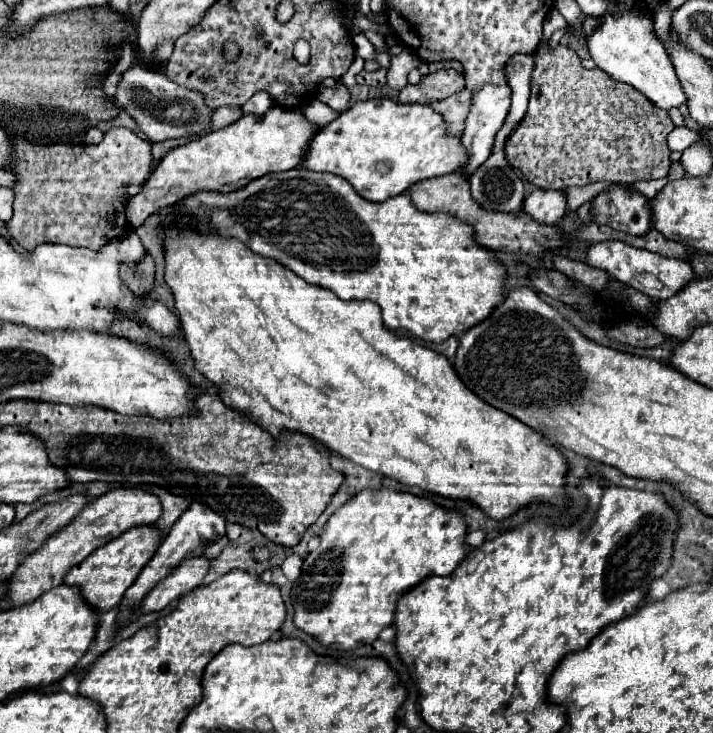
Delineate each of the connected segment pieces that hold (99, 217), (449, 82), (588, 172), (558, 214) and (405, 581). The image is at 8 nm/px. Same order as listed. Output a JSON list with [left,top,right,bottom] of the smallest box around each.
[[6,127,152,251],[398,69,464,103],[506,43,674,189],[524,191,566,225],[292,489,468,651]]

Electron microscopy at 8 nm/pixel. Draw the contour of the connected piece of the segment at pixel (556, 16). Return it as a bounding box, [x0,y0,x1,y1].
[540,9,568,44]

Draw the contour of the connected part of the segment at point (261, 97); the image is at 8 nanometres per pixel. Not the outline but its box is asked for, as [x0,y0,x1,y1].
[242,91,272,115]

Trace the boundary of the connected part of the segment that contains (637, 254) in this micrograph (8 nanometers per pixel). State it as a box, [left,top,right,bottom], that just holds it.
[586,241,694,301]

